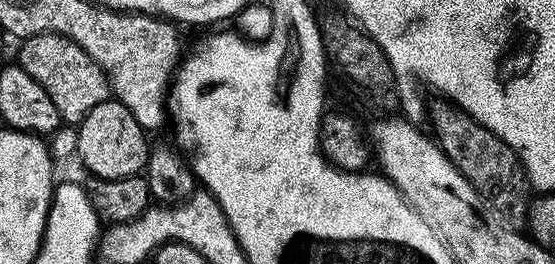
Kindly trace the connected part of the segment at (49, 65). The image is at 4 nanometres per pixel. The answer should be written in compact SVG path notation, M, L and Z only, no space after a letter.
M33 34L31 38L21 39L19 46L22 47L18 50L16 65L24 68L24 72L28 72L28 76L32 76L32 80L36 80L44 92L48 92L63 123L81 122L88 112L92 112L92 108L96 108L96 104L111 97L105 72L99 68L96 60L92 60L92 56L88 56L88 52L84 52L84 48L80 48L80 44L59 34Z

